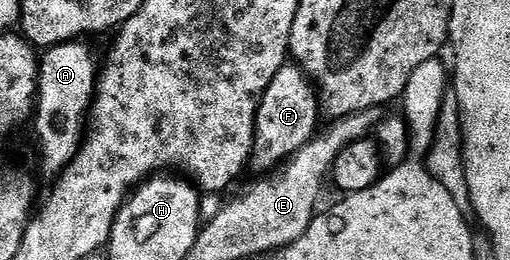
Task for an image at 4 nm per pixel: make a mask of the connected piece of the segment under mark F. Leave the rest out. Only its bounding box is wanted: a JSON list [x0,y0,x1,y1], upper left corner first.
[252,62,319,174]

